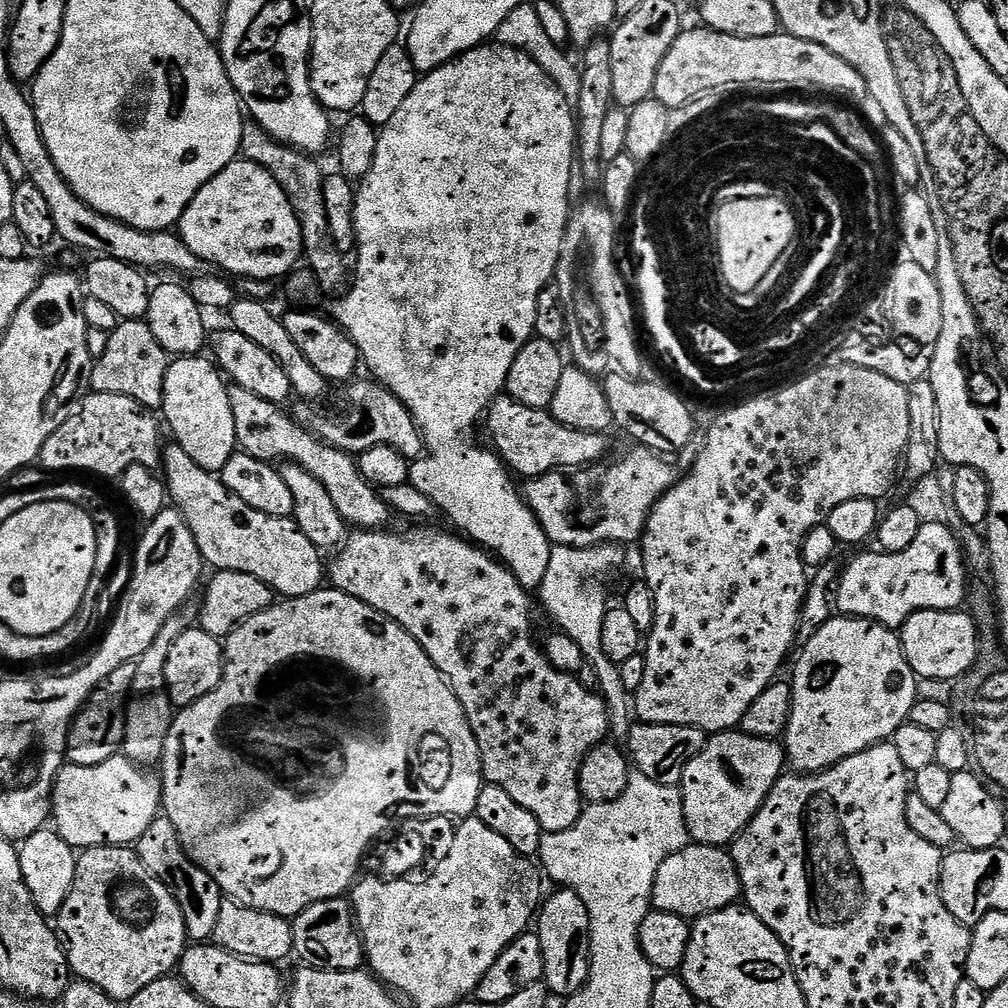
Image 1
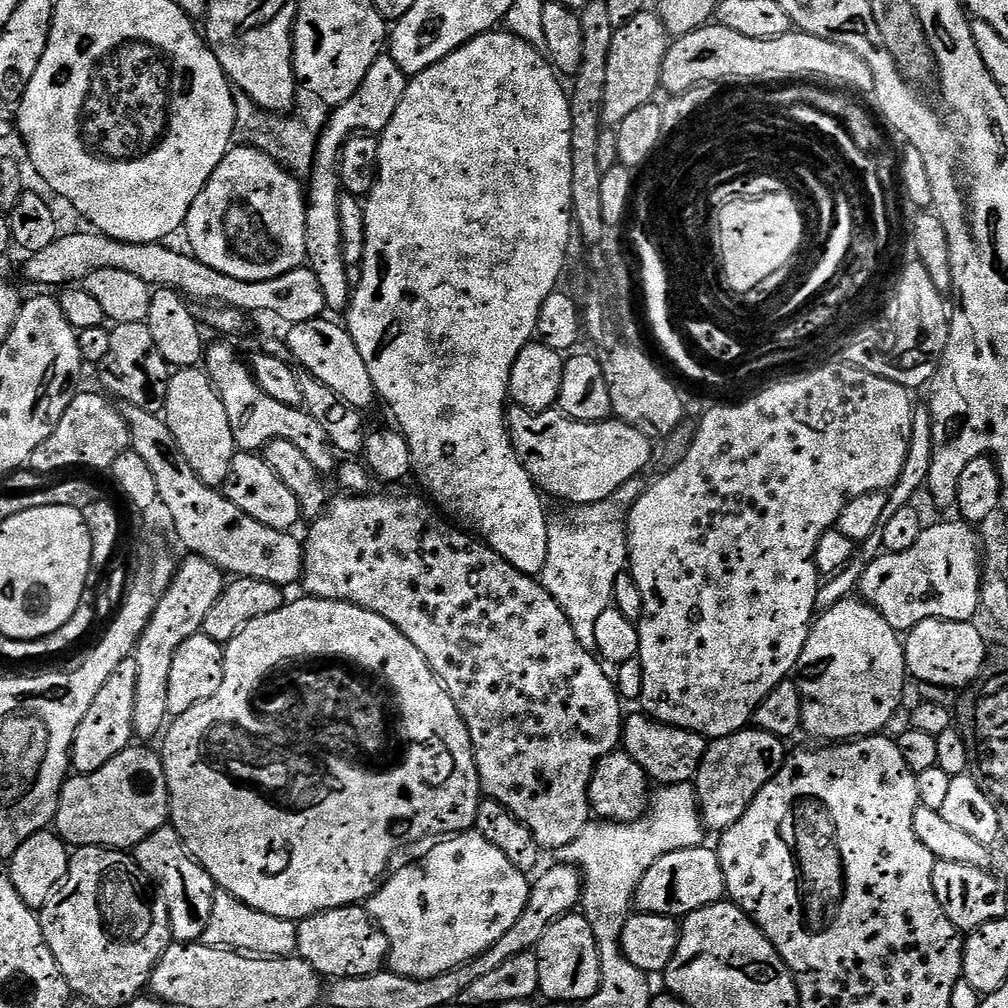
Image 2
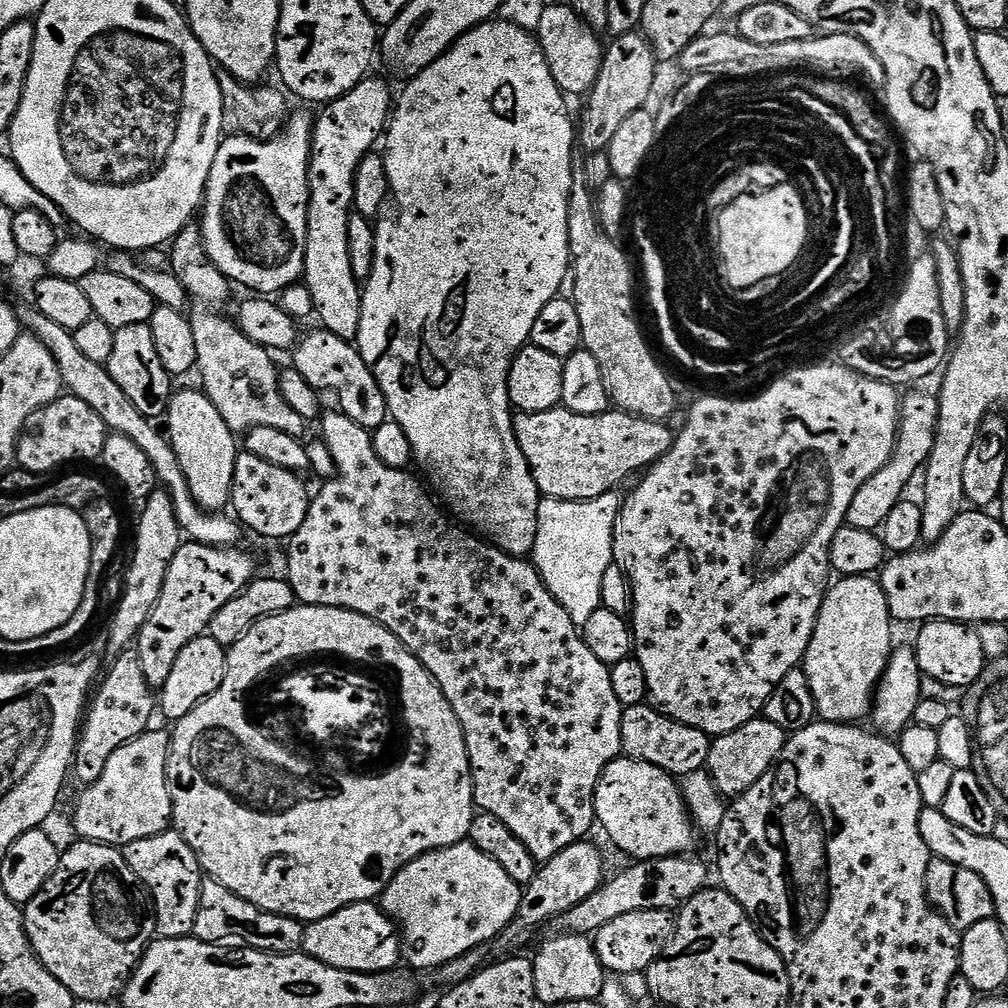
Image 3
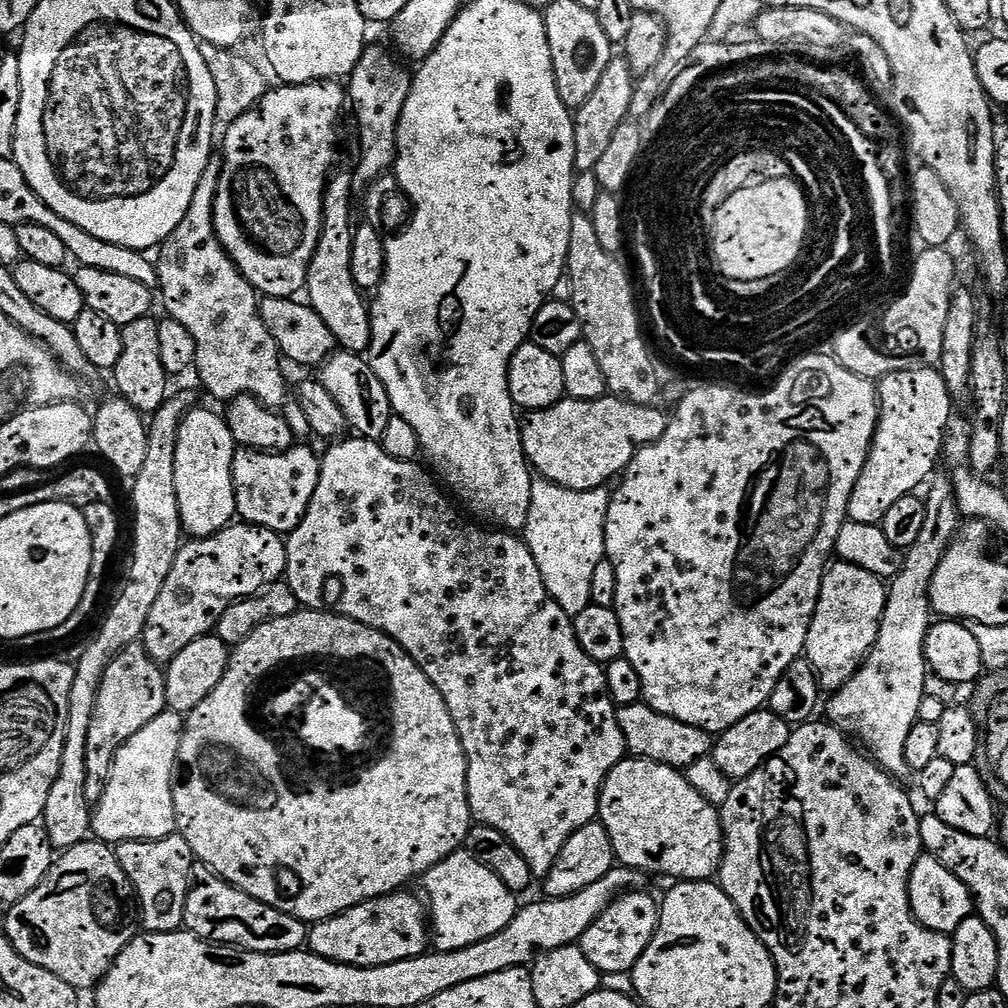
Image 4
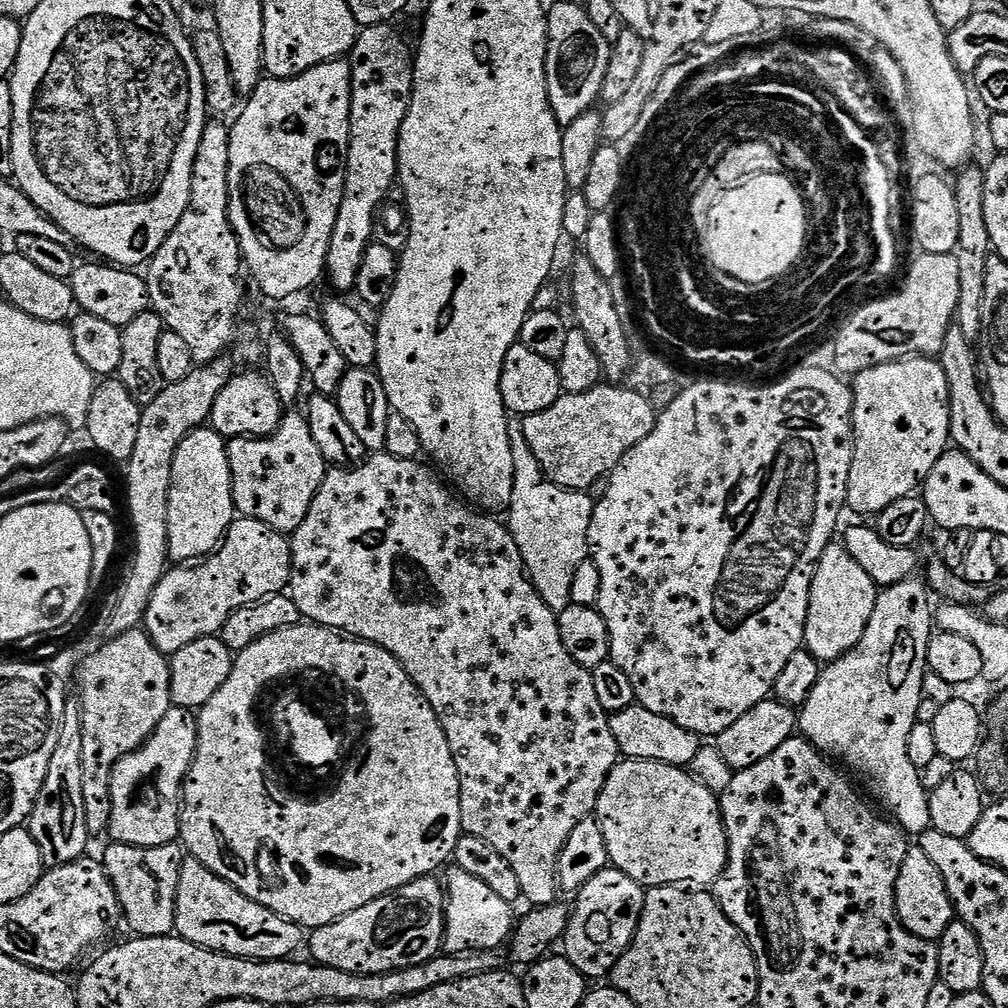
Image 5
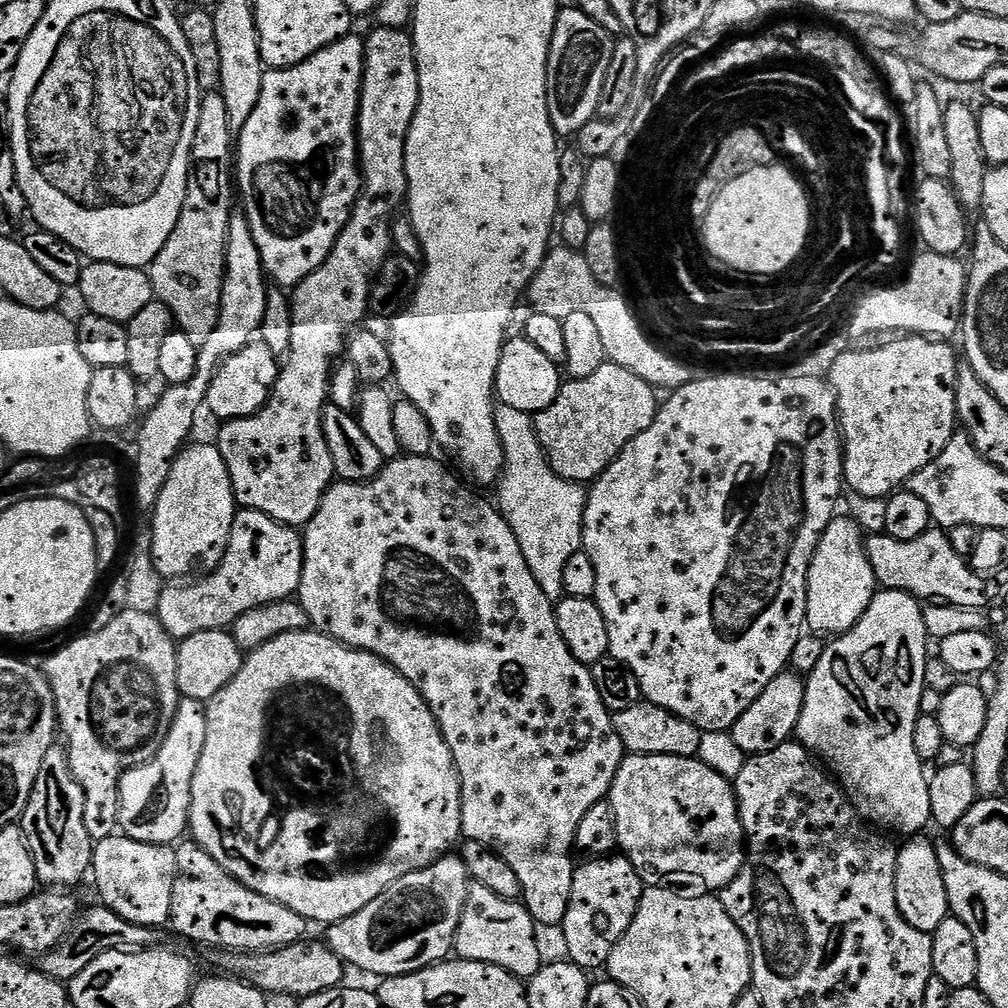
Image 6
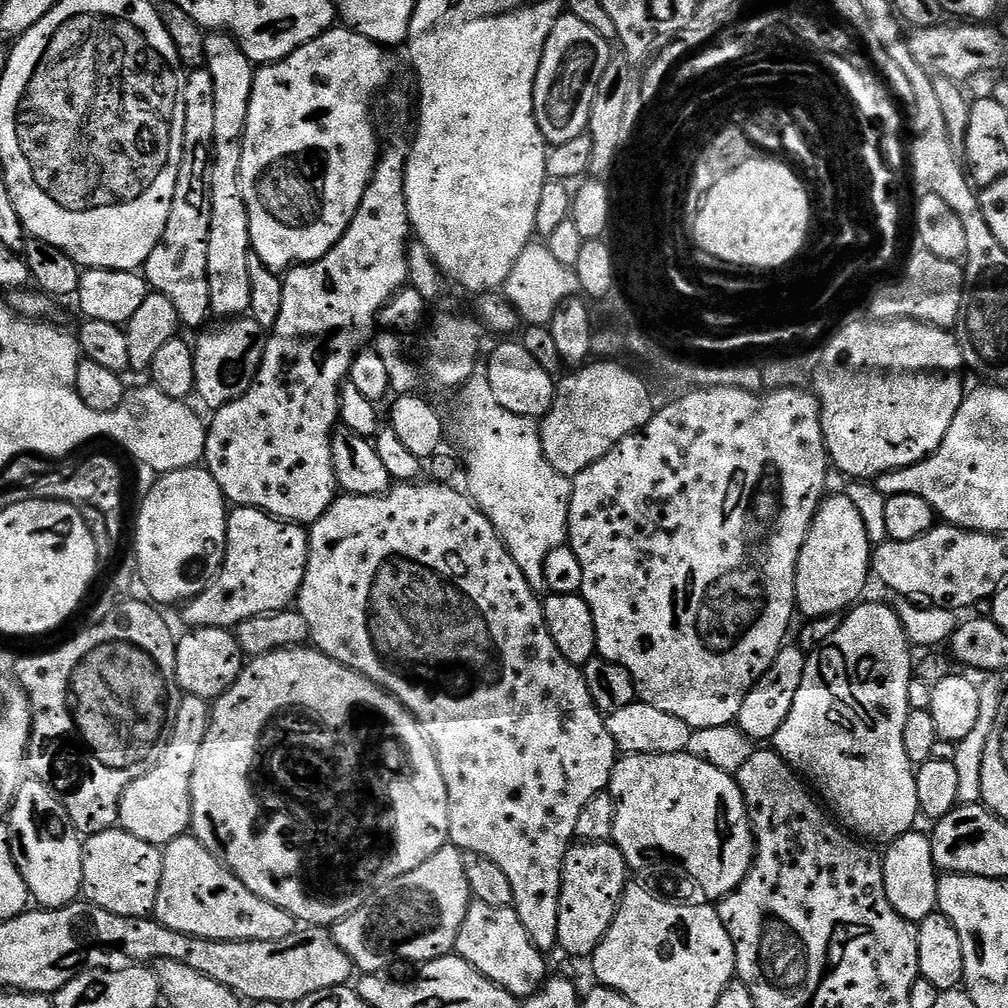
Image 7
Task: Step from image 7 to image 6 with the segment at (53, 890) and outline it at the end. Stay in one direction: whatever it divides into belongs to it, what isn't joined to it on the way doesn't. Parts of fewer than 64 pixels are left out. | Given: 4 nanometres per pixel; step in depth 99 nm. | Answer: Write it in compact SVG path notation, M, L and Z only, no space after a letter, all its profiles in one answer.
M54 746L46 754L42 762L42 770L38 770L38 778L24 808L24 815L18 821L20 833L28 845L28 853L32 856L36 879L44 886L64 886L60 884L76 884L83 876L89 875L92 866L92 849L94 841L86 830L84 821L84 791L78 782L72 779L72 771L68 765L68 753L63 747Z

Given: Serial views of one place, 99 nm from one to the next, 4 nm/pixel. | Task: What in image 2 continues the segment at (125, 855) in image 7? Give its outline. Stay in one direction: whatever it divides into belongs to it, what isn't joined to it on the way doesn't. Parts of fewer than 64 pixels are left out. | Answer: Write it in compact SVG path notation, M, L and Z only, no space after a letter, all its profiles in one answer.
M165 826L147 836L142 843L136 845L134 859L166 902L173 941L181 944L203 941L206 926L210 926L210 910L214 910L218 885L210 878L208 871L188 853L187 846L175 828Z

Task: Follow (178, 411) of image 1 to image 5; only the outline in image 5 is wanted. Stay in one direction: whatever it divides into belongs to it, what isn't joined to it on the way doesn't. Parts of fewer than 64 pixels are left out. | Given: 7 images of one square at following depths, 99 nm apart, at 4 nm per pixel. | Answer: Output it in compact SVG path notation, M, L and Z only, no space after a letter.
M210 426L189 432L174 454L168 503L168 555L176 562L199 562L212 555L237 515L232 497L232 471L225 437Z

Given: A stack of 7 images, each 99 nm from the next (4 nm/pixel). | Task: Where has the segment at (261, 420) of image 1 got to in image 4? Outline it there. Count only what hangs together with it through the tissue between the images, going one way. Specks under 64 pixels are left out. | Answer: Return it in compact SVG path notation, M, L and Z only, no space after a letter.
M209 163L204 177L198 182L198 190L194 190L194 198L190 198L190 210L186 210L186 218L178 222L176 229L165 238L155 257L156 273L160 279L159 295L164 295L164 308L171 319L182 322L186 330L190 330L190 338L194 338L196 347L195 375L200 375L204 388L216 400L230 402L239 396L253 396L261 400L266 407L280 410L284 407L284 376L280 373L282 357L279 346L274 342L270 330L262 322L258 314L258 293L252 283L240 273L238 266L228 257L222 242L216 237L214 222L214 206L216 205L216 185L220 178L221 165Z

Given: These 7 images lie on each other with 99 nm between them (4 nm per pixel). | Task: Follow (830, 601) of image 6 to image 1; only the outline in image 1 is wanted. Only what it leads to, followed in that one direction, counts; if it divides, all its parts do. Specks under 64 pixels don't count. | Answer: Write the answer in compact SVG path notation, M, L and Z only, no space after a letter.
M843 614L833 615L832 619L826 622L826 626L822 626L814 635L806 641L803 641L802 647L799 649L798 655L795 657L796 669L792 672L790 683L792 685L792 717L788 723L788 730L782 737L782 743L786 749L786 760L789 765L792 764L797 773L807 774L809 772L825 772L830 766L834 766L838 762L842 762L846 758L850 758L854 754L858 754L862 750L866 750L875 744L883 744L891 741L892 736L903 724L909 723L912 715L912 707L916 705L916 682L917 674L910 666L910 662L906 662L906 654L900 645L900 637L893 629L887 628L884 624L877 624L874 620L860 620L856 616L845 616Z

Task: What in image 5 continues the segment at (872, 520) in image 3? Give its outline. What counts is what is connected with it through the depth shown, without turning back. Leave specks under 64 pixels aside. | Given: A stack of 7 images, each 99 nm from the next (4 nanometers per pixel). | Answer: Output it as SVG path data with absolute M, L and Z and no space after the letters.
M912 356L887 360L884 364L865 369L864 372L857 372L851 390L854 397L856 440L852 444L846 504L856 512L878 514L886 510L890 502L898 502L898 498L913 495L927 480L938 458L942 458L942 454L949 447L952 431L946 370L942 370L939 359L936 358Z

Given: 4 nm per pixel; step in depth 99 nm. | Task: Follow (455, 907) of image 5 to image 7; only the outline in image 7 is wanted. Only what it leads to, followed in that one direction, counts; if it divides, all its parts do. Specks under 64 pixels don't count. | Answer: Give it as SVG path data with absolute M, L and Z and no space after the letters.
M476 900L468 907L454 952L474 965L487 980L500 984L511 996L517 998L533 996L549 975L544 965L545 953L533 944L530 934L526 934L526 926L522 926L522 918L518 918L512 906L486 906L486 902Z

